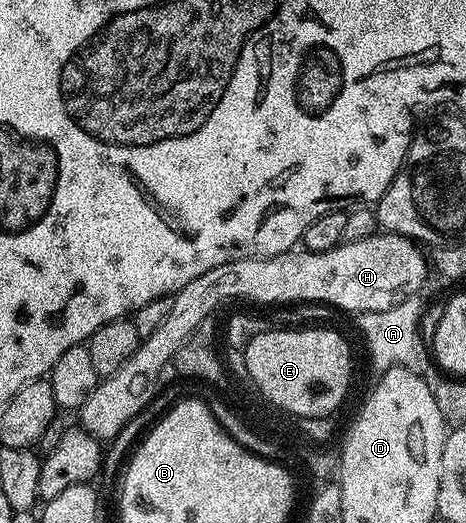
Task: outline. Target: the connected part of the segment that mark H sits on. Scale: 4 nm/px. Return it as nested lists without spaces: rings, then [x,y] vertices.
[[[377,232],[364,239],[351,242],[341,241],[328,252],[312,252],[305,248],[295,248],[286,254],[277,254],[271,258],[232,260],[228,264],[220,264],[220,268],[211,268],[208,272],[204,272],[204,276],[196,276],[196,280],[184,282],[182,289],[173,295],[172,312],[168,312],[164,324],[160,324],[160,328],[156,328],[152,336],[141,339],[136,352],[132,352],[132,356],[128,356],[128,360],[124,360],[124,364],[120,364],[116,372],[101,379],[98,387],[88,396],[88,400],[84,400],[84,404],[80,407],[81,429],[99,440],[116,437],[153,400],[154,393],[157,392],[162,382],[162,372],[173,363],[182,342],[188,340],[204,316],[214,314],[217,307],[221,306],[222,302],[228,300],[231,295],[246,294],[247,300],[255,304],[261,304],[261,302],[294,302],[290,304],[327,302],[328,305],[335,306],[338,310],[351,310],[351,315],[354,316],[368,312],[384,312],[400,304],[400,300],[415,297],[419,293],[418,289],[425,284],[428,258],[427,255],[426,258],[422,255],[422,250],[423,247],[412,238],[405,238],[400,234]]]

